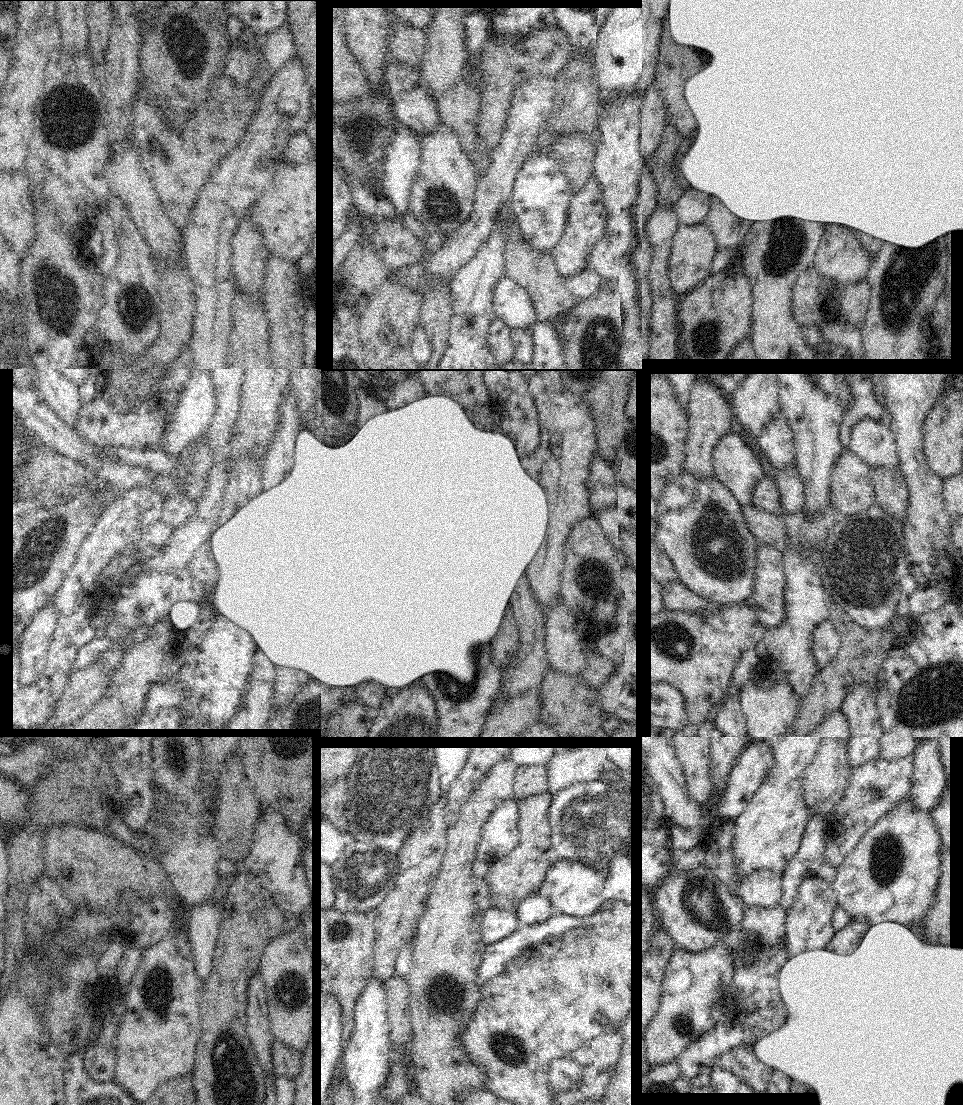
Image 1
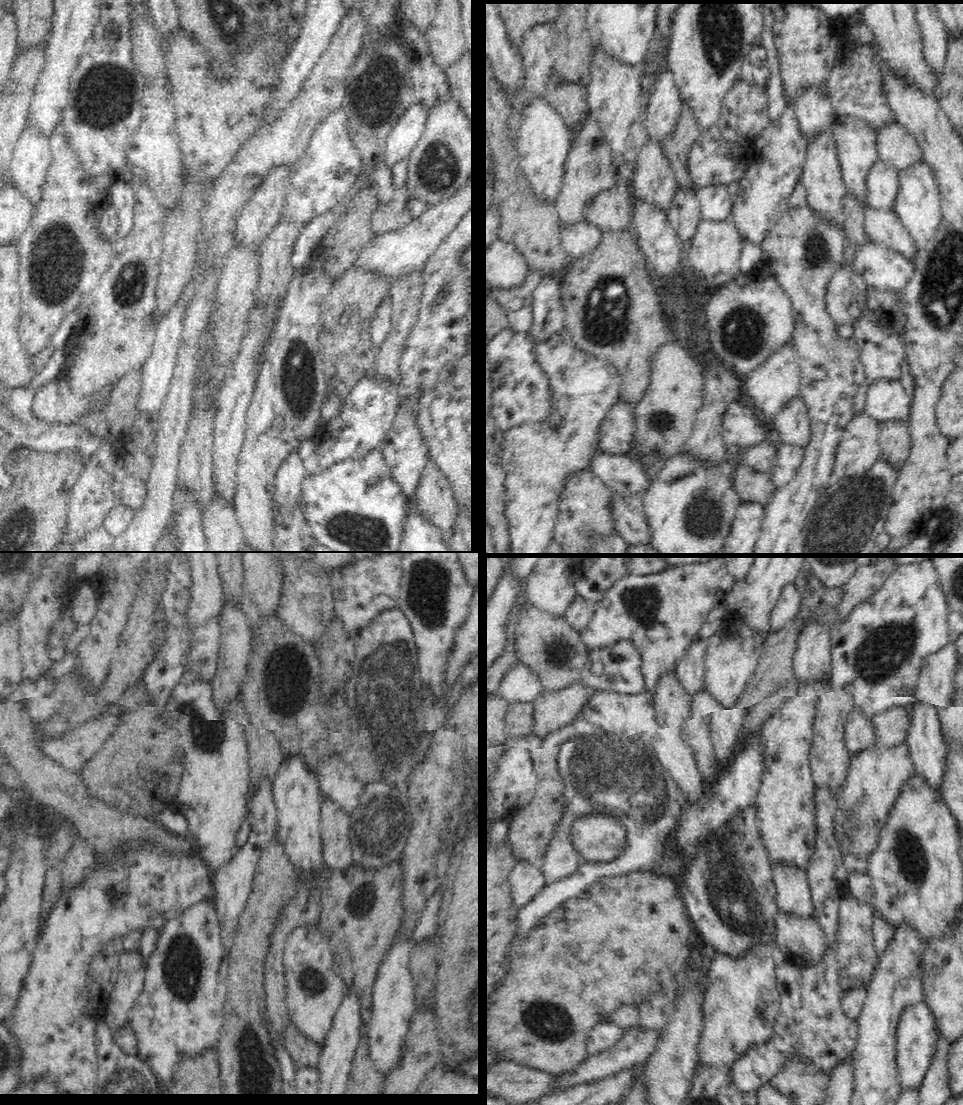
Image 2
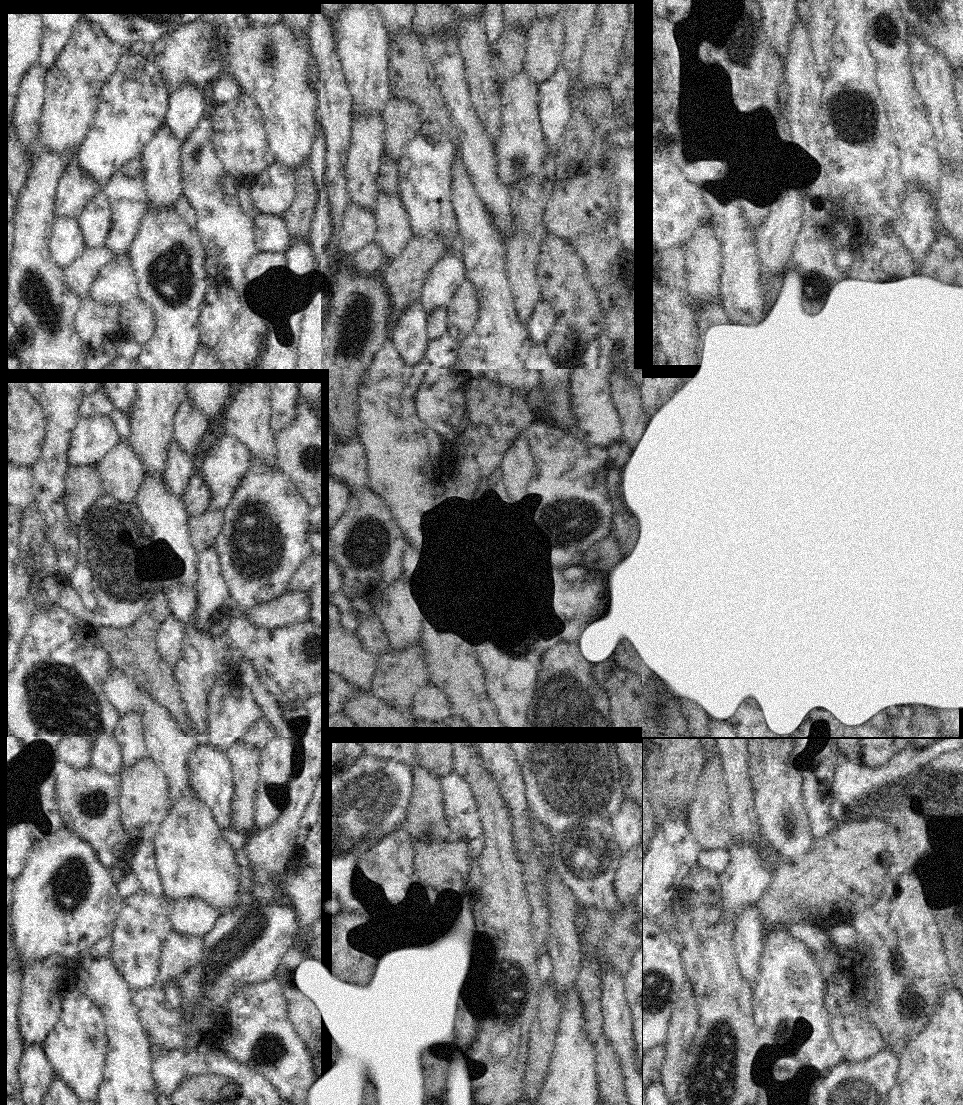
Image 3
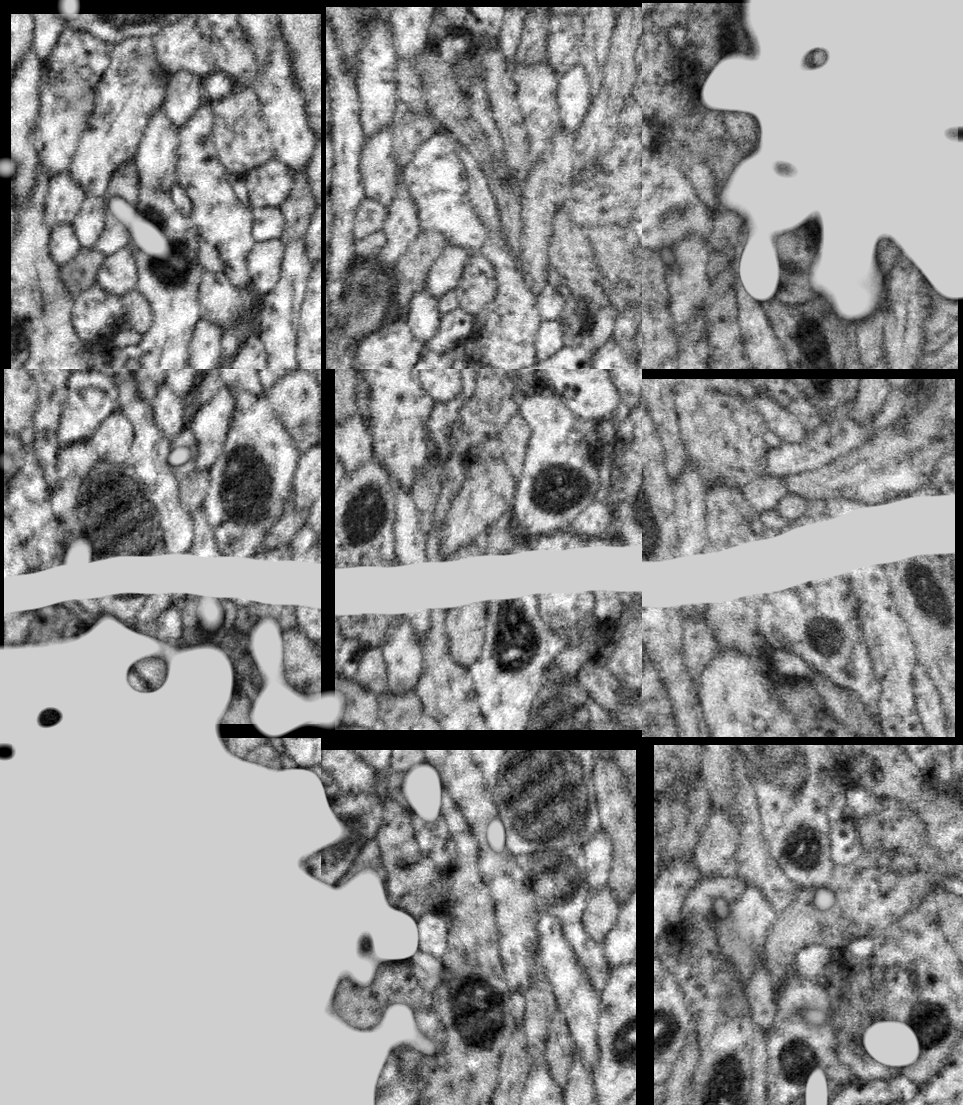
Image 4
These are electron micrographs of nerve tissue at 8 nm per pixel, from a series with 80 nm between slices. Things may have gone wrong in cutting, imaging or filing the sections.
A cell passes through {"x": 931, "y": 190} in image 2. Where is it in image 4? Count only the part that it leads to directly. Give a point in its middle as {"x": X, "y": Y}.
{"x": 63, "y": 247}

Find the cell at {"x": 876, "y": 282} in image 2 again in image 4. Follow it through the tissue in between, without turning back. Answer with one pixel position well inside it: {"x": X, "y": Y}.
{"x": 116, "y": 276}

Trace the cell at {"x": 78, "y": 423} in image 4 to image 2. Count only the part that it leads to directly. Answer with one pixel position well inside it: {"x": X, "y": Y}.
{"x": 888, "y": 401}

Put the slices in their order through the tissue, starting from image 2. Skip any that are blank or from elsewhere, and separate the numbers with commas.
2, 1, 3, 4

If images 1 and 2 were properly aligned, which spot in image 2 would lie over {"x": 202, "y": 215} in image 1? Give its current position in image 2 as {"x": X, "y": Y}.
{"x": 222, "y": 193}

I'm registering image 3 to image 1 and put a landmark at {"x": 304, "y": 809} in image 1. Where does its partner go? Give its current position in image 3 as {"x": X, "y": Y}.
{"x": 647, "y": 788}

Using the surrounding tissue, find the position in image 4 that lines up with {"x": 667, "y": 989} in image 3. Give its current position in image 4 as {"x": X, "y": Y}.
{"x": 673, "y": 1023}

